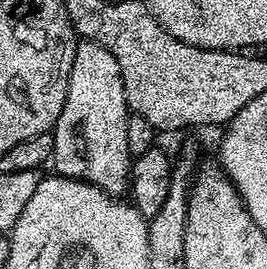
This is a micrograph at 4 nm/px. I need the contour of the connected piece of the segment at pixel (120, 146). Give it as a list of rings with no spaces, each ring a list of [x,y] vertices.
[[[77,42],[66,105],[62,105],[62,113],[50,132],[54,137],[50,163],[56,166],[53,167],[55,174],[80,179],[102,189],[107,195],[123,196],[130,187],[134,158],[126,145],[129,114],[122,69],[118,69],[114,53],[97,43]]]

